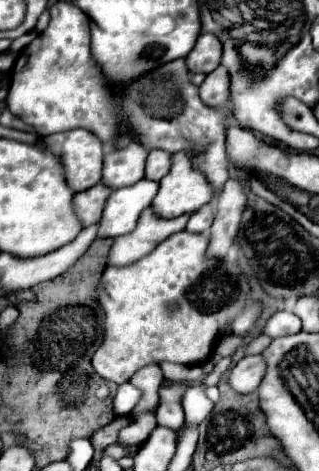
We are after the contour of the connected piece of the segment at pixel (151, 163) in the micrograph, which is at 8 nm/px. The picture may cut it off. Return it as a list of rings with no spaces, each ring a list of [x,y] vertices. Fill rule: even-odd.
[[[162,149],[150,151],[146,161],[146,177],[150,177],[152,181],[160,181],[170,171],[170,163],[172,163],[172,153],[166,153]]]

